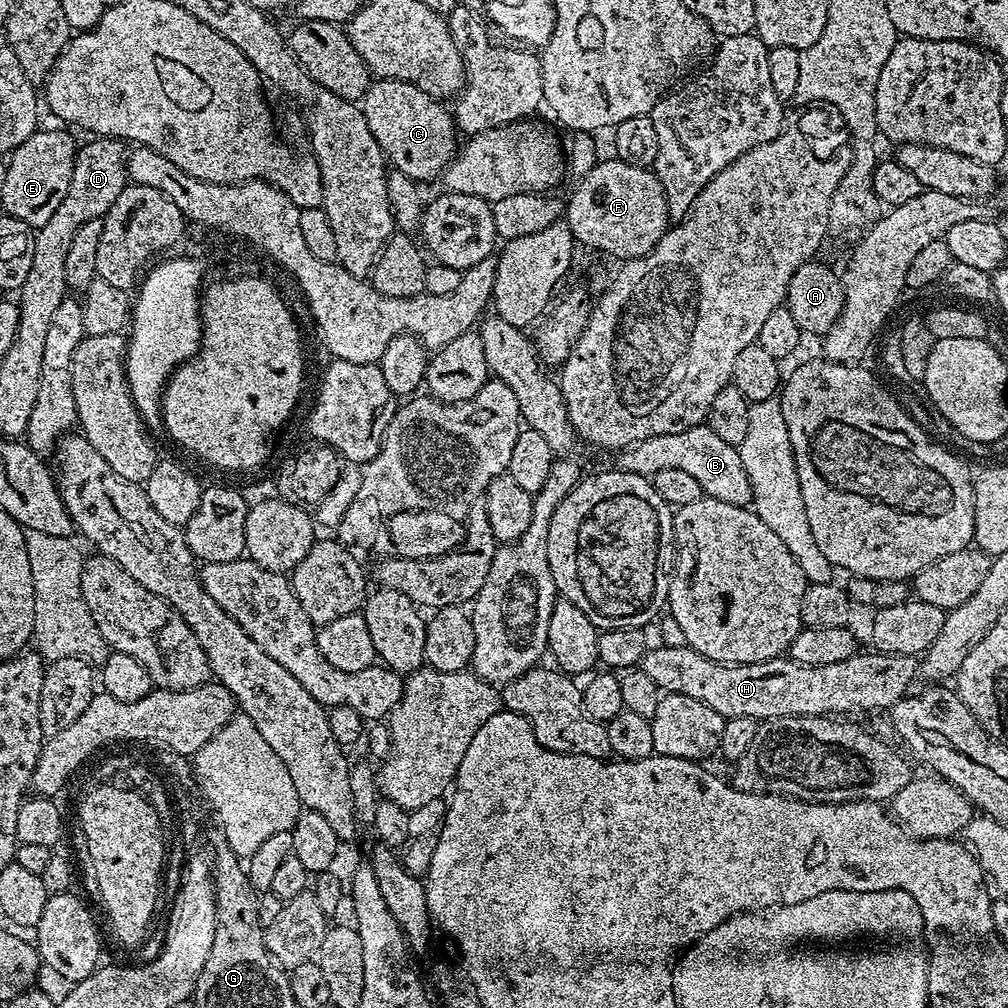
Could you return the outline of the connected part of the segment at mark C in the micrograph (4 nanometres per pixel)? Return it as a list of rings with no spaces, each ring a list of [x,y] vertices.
[[[376,78],[368,85],[362,108],[367,113],[370,130],[391,165],[397,171],[406,174],[412,181],[423,182],[422,180],[432,180],[435,176],[436,179],[443,177],[448,164],[456,157],[458,151],[456,122],[453,113],[449,109],[447,112],[440,104],[443,103],[437,97],[426,94],[418,86],[414,86],[405,80]]]

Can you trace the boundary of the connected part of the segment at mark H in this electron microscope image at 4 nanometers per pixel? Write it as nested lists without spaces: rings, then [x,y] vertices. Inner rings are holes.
[[[663,646],[649,647],[647,654],[640,659],[639,671],[645,672],[654,682],[658,682],[661,693],[672,693],[674,695],[686,695],[688,698],[694,698],[698,702],[704,702],[706,706],[716,710],[718,714],[725,718],[754,718],[757,722],[773,720],[774,718],[782,718],[783,716],[832,716],[833,714],[848,714],[844,712],[872,712],[875,708],[891,709],[909,691],[908,688],[912,684],[912,679],[918,676],[918,660],[915,656],[887,656],[884,652],[873,651],[872,656],[863,656],[857,654],[846,658],[846,662],[834,662],[831,666],[802,666],[798,662],[794,662],[791,658],[777,658],[775,660],[767,660],[766,662],[758,662],[757,664],[719,664],[710,658],[706,658],[702,654],[698,654],[687,646],[682,648],[666,648]]]

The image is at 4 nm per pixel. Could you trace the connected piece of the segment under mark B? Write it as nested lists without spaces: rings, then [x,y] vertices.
[[[707,426],[682,430],[678,434],[658,434],[654,438],[646,438],[619,449],[615,456],[615,471],[650,478],[658,474],[658,470],[683,470],[698,481],[704,495],[718,498],[718,502],[730,502],[734,506],[748,506],[752,503],[750,478],[746,474],[746,466],[742,466],[739,447],[722,442],[722,438],[718,438],[718,434],[714,434],[714,430]]]

